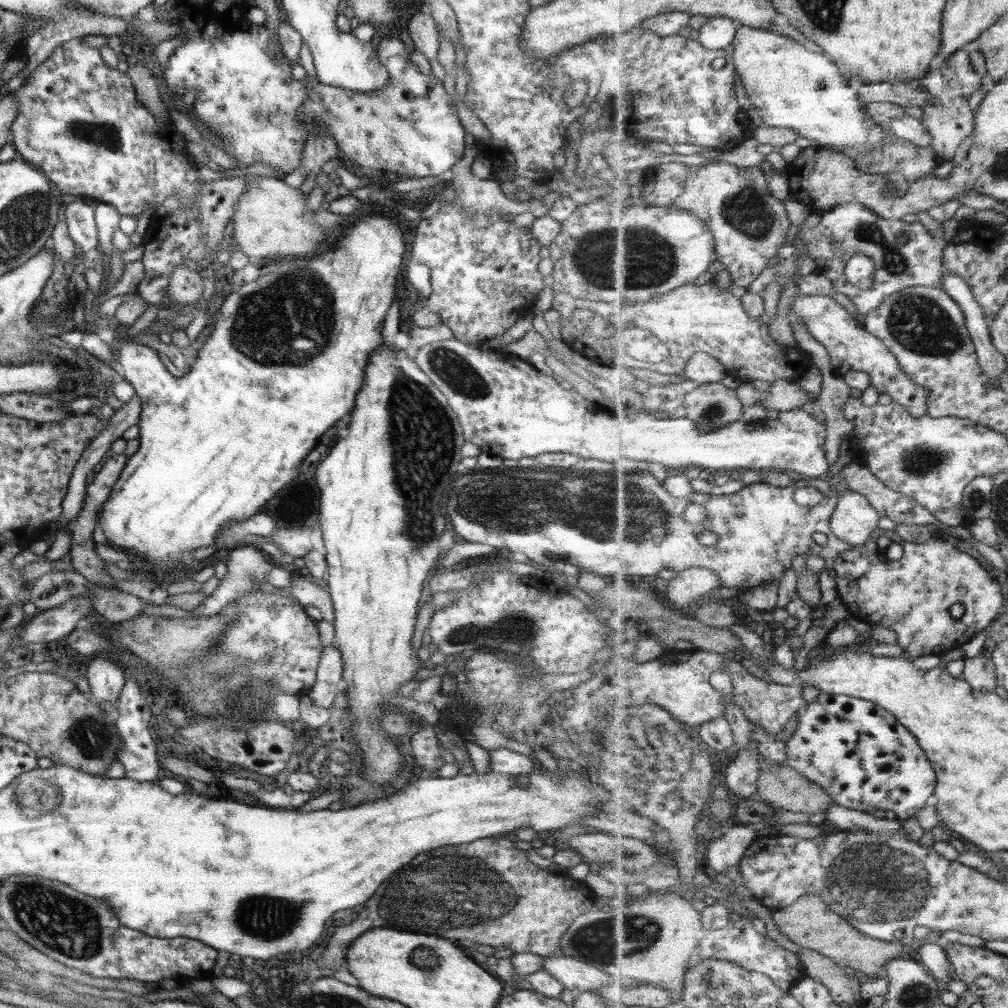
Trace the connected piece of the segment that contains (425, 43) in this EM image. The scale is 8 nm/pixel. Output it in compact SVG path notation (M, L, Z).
M428 4L417 10L417 14L411 14L407 22L409 38L411 38L414 48L419 50L427 60L436 58L438 47L438 29L430 16Z

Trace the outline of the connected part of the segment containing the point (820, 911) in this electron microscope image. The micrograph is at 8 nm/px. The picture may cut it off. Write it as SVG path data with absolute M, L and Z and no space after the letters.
M813 894L801 896L789 908L772 910L772 918L778 930L799 948L820 952L842 967L862 972L873 979L883 977L885 966L903 952L903 944L899 942L887 942L861 933L845 916L829 909L819 896Z

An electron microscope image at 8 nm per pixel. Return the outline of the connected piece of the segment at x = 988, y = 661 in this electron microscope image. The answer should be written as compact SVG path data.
M976 656L966 658L961 677L974 689L982 690L983 692L993 692L999 686L997 684L996 666L992 657Z

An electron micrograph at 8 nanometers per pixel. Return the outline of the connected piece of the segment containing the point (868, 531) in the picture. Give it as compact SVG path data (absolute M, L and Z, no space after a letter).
M847 490L839 498L830 525L841 540L854 544L853 546L859 549L872 537L881 517L881 513L869 504L865 495Z

